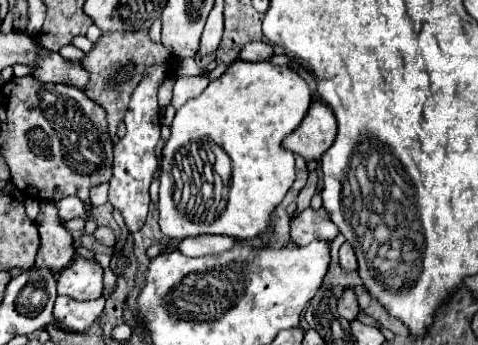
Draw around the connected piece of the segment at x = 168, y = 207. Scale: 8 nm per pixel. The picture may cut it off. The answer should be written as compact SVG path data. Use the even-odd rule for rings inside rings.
M236 60L220 78L212 80L208 88L196 96L194 100L188 100L178 112L176 118L170 126L170 138L162 148L162 172L160 172L160 188L158 188L158 210L160 210L160 230L168 238L188 238L188 236L198 236L202 234L232 236L236 240L246 240L246 238L256 238L262 232L268 230L270 226L270 214L274 208L282 202L286 192L292 188L296 172L294 172L294 154L286 148L282 148L282 140L302 122L304 114L308 112L308 106L312 102L312 94L304 78L300 78L292 68L288 66L276 66L272 62L256 62L248 66L244 60ZM198 140L212 140L214 144L220 144L224 152L232 160L232 174L230 174L230 200L226 210L218 220L212 224L202 224L202 222L192 222L188 220L186 214L178 212L172 194L174 194L174 178L170 174L172 162L174 162L174 152L188 144L188 142L198 142Z

